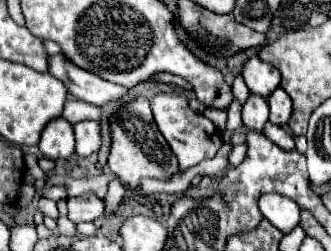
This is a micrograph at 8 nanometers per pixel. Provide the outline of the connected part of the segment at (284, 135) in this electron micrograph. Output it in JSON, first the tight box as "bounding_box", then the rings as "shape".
{"bounding_box":[265,122,295,150],"shape":[[[269,122],[269,126],[265,128],[265,136],[267,136],[271,142],[275,142],[279,148],[283,148],[283,150],[295,150],[295,140],[293,140],[293,136],[291,136],[285,128],[273,126],[273,124]]]}

